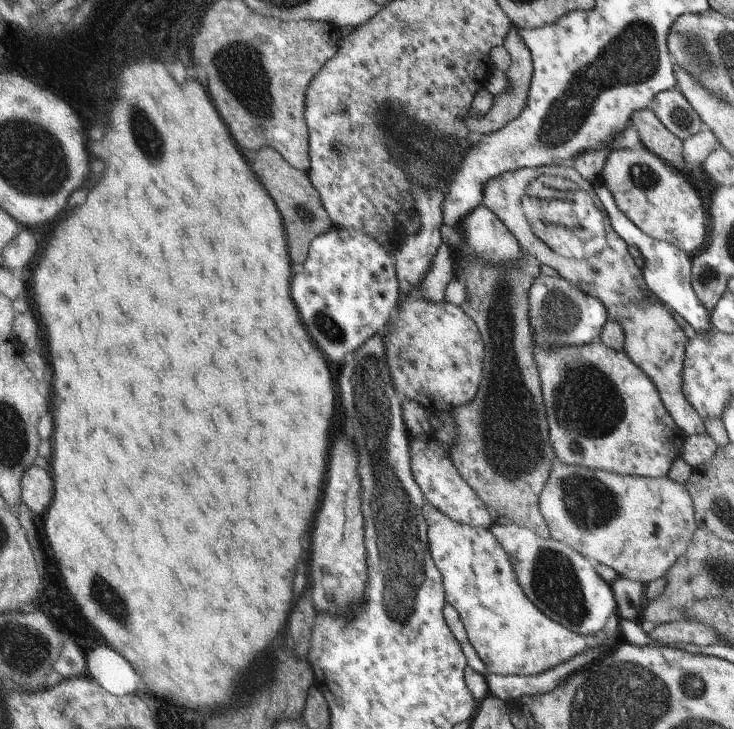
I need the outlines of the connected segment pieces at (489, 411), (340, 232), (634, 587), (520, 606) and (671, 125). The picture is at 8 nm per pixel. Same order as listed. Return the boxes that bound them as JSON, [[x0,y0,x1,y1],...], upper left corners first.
[[440,224,556,537],[294,226,400,362],[612,576,650,621],[421,501,623,675],[658,87,702,141]]

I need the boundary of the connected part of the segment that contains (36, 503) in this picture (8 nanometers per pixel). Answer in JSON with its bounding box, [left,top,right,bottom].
[24,466,56,514]

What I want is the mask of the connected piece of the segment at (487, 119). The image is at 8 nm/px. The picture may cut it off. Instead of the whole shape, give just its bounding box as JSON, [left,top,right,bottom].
[469,26,533,133]

